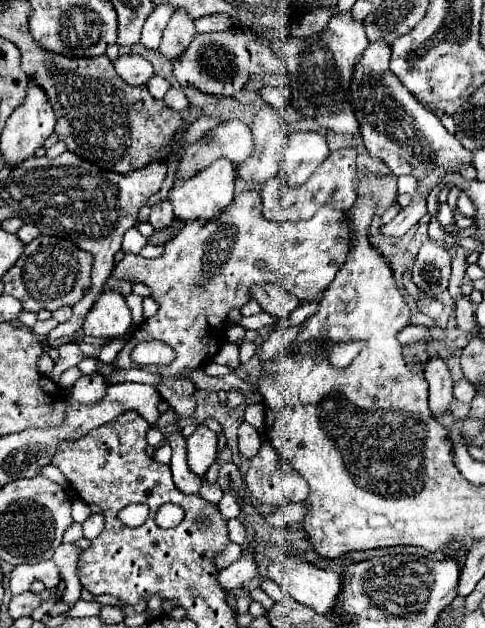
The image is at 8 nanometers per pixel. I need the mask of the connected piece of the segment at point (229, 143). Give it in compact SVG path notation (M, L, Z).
M240 120L220 122L216 128L208 130L198 142L190 144L180 152L176 178L188 180L218 158L242 162L242 158L250 154L250 146L252 146L250 126L246 126Z

